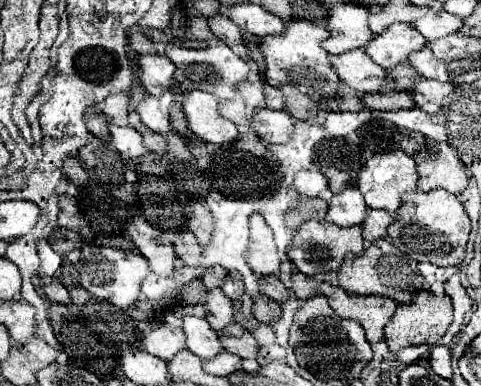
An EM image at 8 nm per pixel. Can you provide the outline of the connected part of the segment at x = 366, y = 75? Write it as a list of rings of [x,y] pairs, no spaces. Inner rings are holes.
[[[363,49],[331,55],[329,61],[333,63],[339,79],[357,93],[375,93],[385,87],[385,69],[371,61]]]

